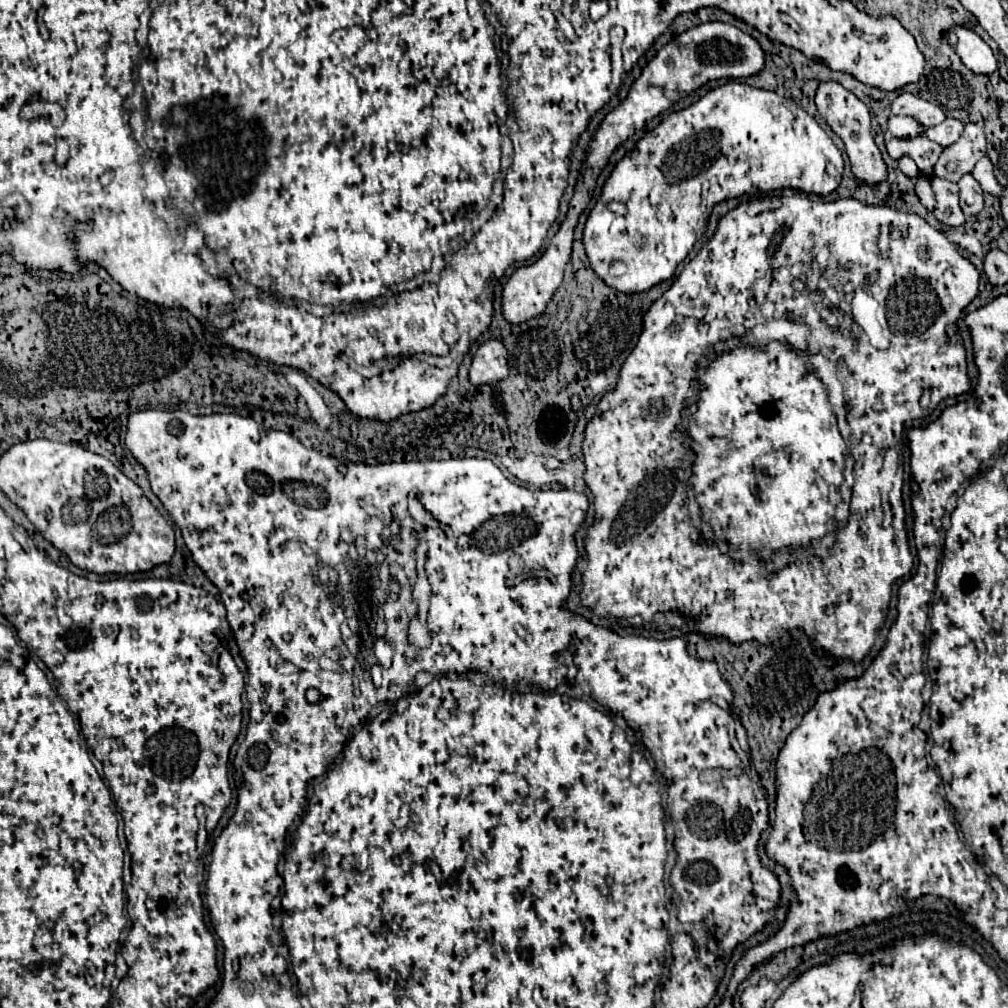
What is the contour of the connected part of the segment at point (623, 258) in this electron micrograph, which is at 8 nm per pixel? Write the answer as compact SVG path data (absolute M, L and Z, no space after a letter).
M728 82L708 90L688 108L664 118L658 128L634 146L632 154L626 154L614 166L586 220L582 242L592 270L608 286L626 294L644 292L674 274L678 262L688 256L694 242L702 236L714 204L740 194L770 192L778 188L796 188L828 196L838 188L842 172L842 152L800 104L776 92Z

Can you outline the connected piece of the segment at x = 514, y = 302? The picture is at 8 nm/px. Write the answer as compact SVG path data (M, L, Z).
M570 204L570 210L568 210L568 216L564 218L564 222L560 224L560 230L558 234L550 240L546 252L530 266L522 266L518 268L510 278L508 282L504 284L502 288L502 316L506 322L510 324L520 324L520 322L526 322L538 314L544 312L544 306L548 304L548 300L552 298L554 290L560 286L562 282L562 276L564 276L564 268L570 260L570 252L572 252L572 240L574 240L574 226L578 222L578 210L572 210L574 206Z

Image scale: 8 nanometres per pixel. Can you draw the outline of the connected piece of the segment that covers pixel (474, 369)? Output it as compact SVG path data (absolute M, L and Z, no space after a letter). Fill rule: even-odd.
M500 340L482 342L472 358L468 380L474 386L496 384L508 376L508 352Z

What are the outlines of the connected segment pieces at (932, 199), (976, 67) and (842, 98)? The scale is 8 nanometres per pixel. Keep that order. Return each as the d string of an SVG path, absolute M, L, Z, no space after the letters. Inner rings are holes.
M918 178L916 180L916 194L920 198L920 202L928 208L928 210L934 210L936 206L936 196L934 196L934 190L930 186L930 182L926 178Z
M954 26L948 30L948 44L954 48L954 52L960 56L966 68L970 68L974 74L986 74L990 76L996 70L996 58L990 50L990 46L972 30Z
M822 82L816 92L816 108L822 114L822 118L828 122L828 126L844 140L846 154L852 162L854 176L866 184L882 182L884 180L884 160L870 134L870 116L868 116L864 102L860 102L852 92L842 88L838 82Z

